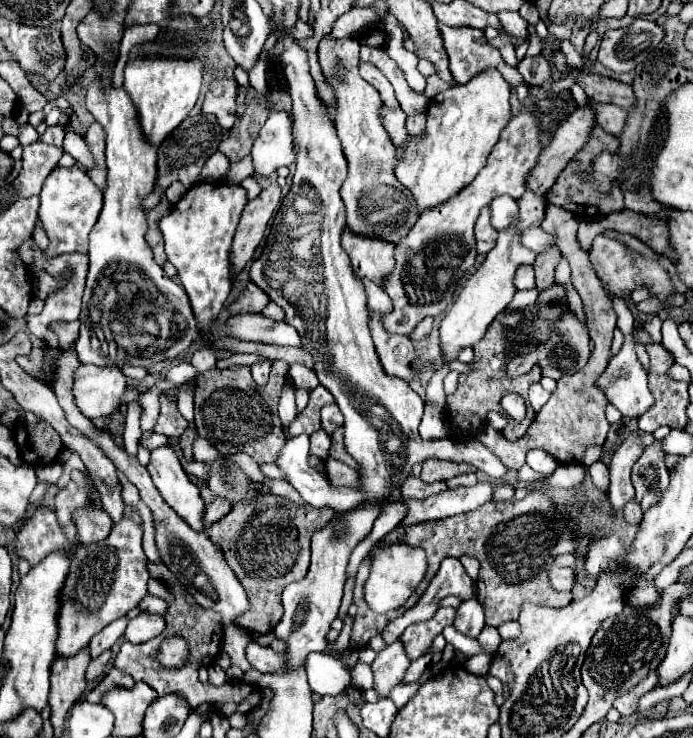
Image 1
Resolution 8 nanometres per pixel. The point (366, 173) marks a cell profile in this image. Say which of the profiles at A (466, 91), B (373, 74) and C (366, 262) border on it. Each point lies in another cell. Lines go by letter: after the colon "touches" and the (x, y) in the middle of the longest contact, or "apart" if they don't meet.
A: touches (403, 185)
B: touches (369, 83)
C: touches (369, 235)

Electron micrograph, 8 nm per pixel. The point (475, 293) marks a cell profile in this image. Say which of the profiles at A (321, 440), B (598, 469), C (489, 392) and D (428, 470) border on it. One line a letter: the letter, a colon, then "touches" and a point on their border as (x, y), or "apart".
A: apart
B: apart
C: touches (487, 329)
D: apart

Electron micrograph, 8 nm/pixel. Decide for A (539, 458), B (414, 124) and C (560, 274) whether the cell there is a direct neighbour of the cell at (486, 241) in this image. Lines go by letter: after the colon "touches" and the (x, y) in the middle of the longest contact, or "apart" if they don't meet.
A: apart
B: apart
C: apart

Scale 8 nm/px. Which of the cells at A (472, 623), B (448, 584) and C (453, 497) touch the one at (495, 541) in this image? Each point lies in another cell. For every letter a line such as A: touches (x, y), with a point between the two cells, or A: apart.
A: touches (483, 611)
B: touches (421, 593)
C: touches (444, 518)

